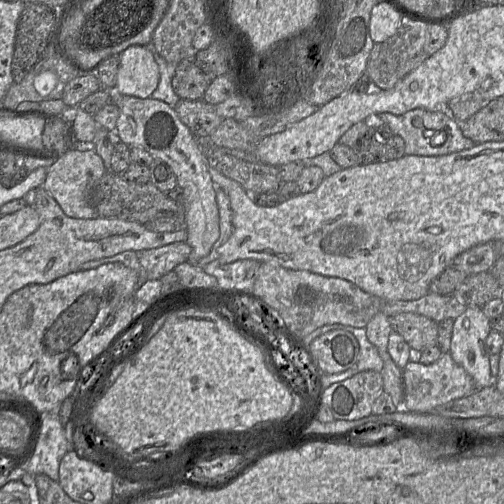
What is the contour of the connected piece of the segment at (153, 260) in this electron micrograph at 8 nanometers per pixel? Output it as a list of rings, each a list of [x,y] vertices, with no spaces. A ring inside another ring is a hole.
[[[184,241],[137,251],[137,257],[146,272],[147,279],[160,280],[177,265],[188,261],[190,253],[191,247]]]

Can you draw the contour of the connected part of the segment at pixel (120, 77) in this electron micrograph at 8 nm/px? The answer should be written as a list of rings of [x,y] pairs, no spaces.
[[[133,45],[119,55],[114,90],[122,95],[150,98],[159,83],[159,68],[147,45]]]

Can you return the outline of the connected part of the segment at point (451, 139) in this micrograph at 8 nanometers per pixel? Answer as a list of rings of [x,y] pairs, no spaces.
[[[416,108],[404,114],[392,113],[372,114],[365,119],[369,132],[377,130],[381,133],[382,126],[388,126],[394,135],[400,136],[405,142],[405,155],[441,156],[472,148],[475,143],[464,136],[460,123],[447,111],[430,111]]]

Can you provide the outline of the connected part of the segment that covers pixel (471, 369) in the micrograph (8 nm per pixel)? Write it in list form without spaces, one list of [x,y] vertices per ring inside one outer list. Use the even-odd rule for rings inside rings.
[[[467,307],[454,320],[450,355],[473,379],[476,389],[494,385],[485,340],[492,330],[482,308]]]

